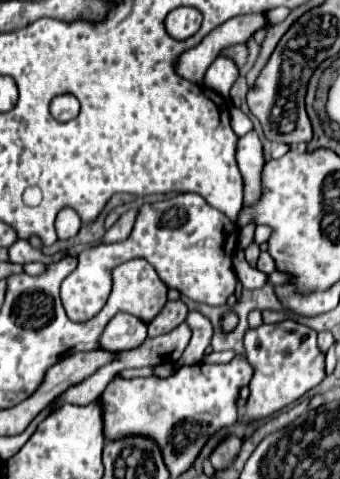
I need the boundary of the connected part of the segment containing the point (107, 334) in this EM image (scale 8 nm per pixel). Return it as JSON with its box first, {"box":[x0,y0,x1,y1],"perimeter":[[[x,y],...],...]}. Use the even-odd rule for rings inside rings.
{"box":[99,313,147,351],"perimeter":[[[117,313],[105,327],[105,331],[99,337],[99,349],[103,351],[127,351],[147,337],[147,325],[145,321],[127,315],[127,313]]]}

